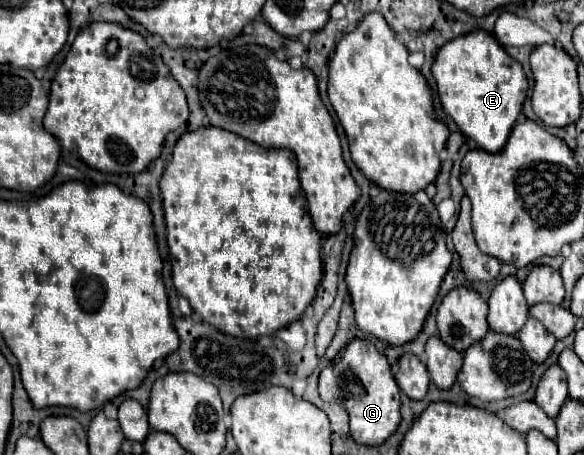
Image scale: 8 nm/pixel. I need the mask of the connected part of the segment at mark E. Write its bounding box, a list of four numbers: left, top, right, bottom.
[431,30,529,152]

